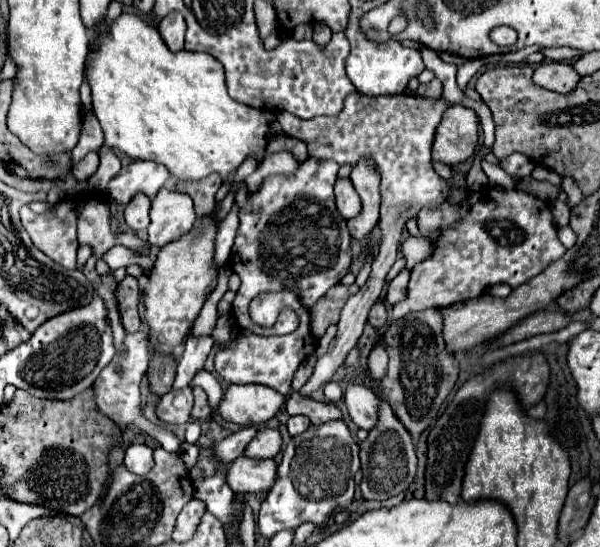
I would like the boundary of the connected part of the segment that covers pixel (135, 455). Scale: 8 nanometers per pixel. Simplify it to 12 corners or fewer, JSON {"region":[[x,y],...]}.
{"region":[[133,443],[125,467],[137,475],[153,469],[153,449]]}

